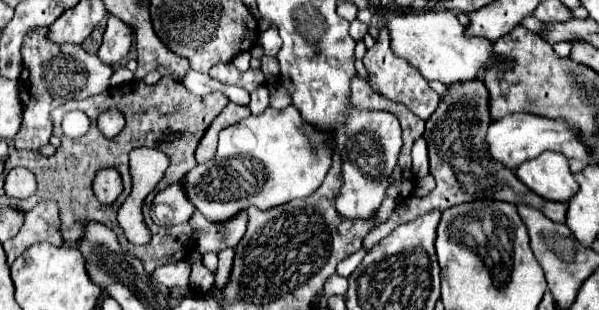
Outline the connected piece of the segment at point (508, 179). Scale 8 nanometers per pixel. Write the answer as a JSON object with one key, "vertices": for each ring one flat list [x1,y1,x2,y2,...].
{"vertices":[[471,79,465,83,455,83,447,87,447,93,441,95,437,111,427,119,423,139,427,141,429,147,429,163,431,163,431,175,435,177,437,187,425,197,425,199,409,199,399,205,389,221,385,225,379,225,373,229,363,245,371,249,375,243,379,243,383,237,387,237,397,225,413,221,417,215,427,213,429,209,449,209,467,201,477,201,477,199,497,199,497,201,507,201,507,203,525,203,529,207,539,209,545,213,551,221,565,223,565,213,567,213,567,203,557,203,557,201,547,201,533,193,529,187,525,187,511,169,501,165,489,155,487,147,487,129,491,125,491,113,489,113,489,91,481,79]]}

